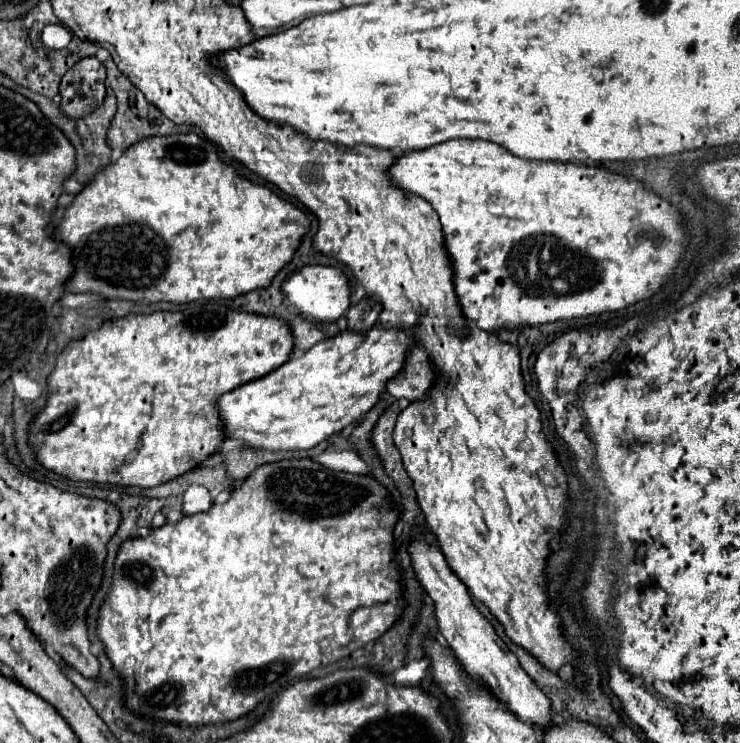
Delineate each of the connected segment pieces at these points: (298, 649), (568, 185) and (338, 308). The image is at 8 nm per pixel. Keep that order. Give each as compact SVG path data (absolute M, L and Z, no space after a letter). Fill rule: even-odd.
M302 458L302 460L282 460L282 462L276 462L276 464L266 464L266 466L260 466L252 476L246 478L246 484L242 484L240 488L234 488L232 492L232 498L226 502L226 504L214 504L208 512L202 512L202 514L194 514L194 516L184 516L180 522L172 524L172 522L166 522L162 528L154 528L150 532L150 536L146 538L134 538L134 540L126 540L118 552L118 558L116 558L116 564L114 564L114 582L112 582L112 590L108 592L102 608L100 608L100 618L98 618L98 636L100 640L104 642L106 646L106 654L108 658L112 660L114 664L114 670L120 672L124 676L124 686L126 686L126 706L136 712L136 714L144 714L144 716L150 716L150 718L158 718L158 720L168 720L168 722L186 722L190 726L204 726L204 724L224 724L224 722L232 722L232 720L238 720L246 714L250 714L268 694L280 690L280 688L286 688L290 684L294 684L300 676L308 674L310 670L318 668L318 666L326 666L330 662L336 662L336 660L342 660L346 656L350 656L354 650L362 648L364 644L380 638L402 614L402 608L404 608L404 600L402 600L402 570L398 564L392 566L392 562L396 562L396 552L394 552L394 526L396 526L396 520L398 520L398 510L390 506L388 502L388 490L376 482L372 476L358 476L358 474L348 474L348 472L334 472L310 458ZM306 620L312 620L312 630L306 630Z
M450 140L450 142L436 144L434 148L408 152L394 162L394 166L390 168L390 176L400 188L424 198L438 212L442 232L444 232L446 252L450 260L454 262L452 264L454 292L462 308L462 316L466 318L468 324L474 324L486 332L514 330L520 326L542 326L548 322L582 318L582 316L600 316L604 312L616 312L640 300L648 300L674 274L676 266L680 264L686 252L686 244L688 244L688 236L682 226L680 210L674 204L660 198L658 194L654 194L652 190L648 190L644 182L632 176L622 176L622 174L608 172L604 168L596 168L596 166L578 166L570 162L522 160L522 158L510 156L510 152L506 152L504 148L498 148L498 144L490 144L484 140Z
M304 266L292 274L282 286L286 298L304 314L318 322L336 322L350 308L350 284L346 274L334 266Z

